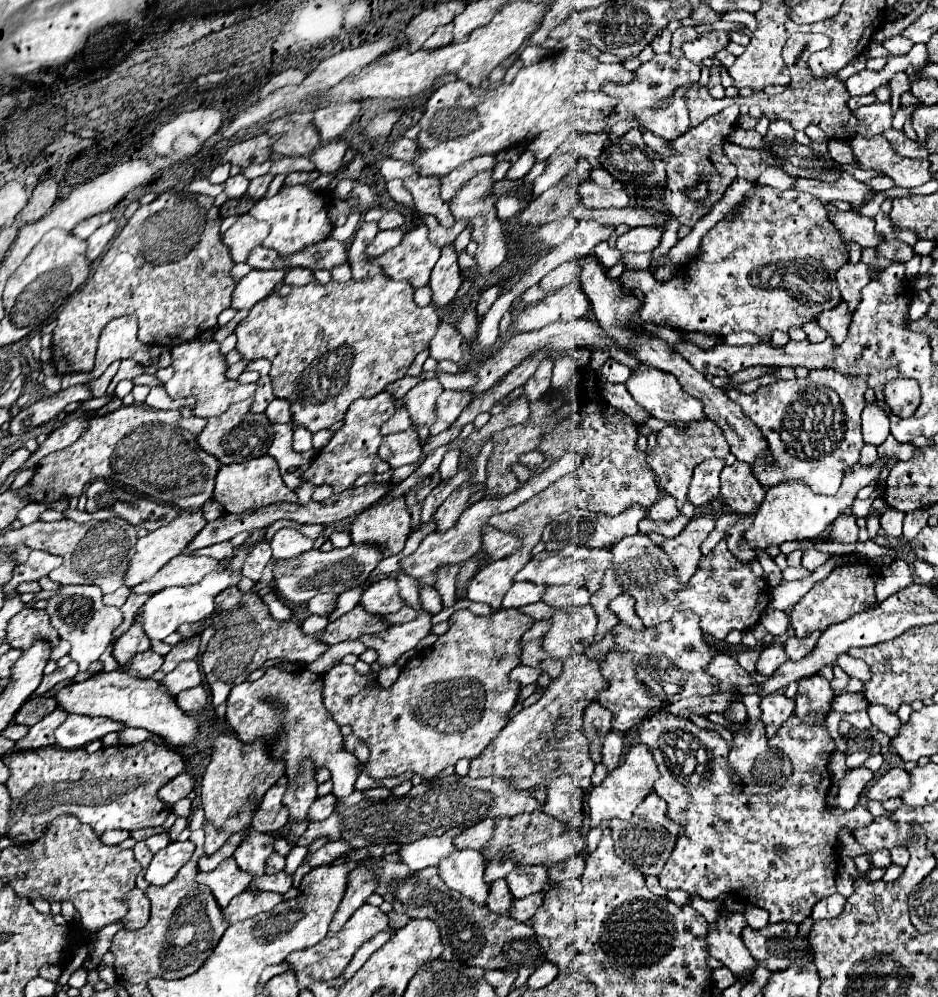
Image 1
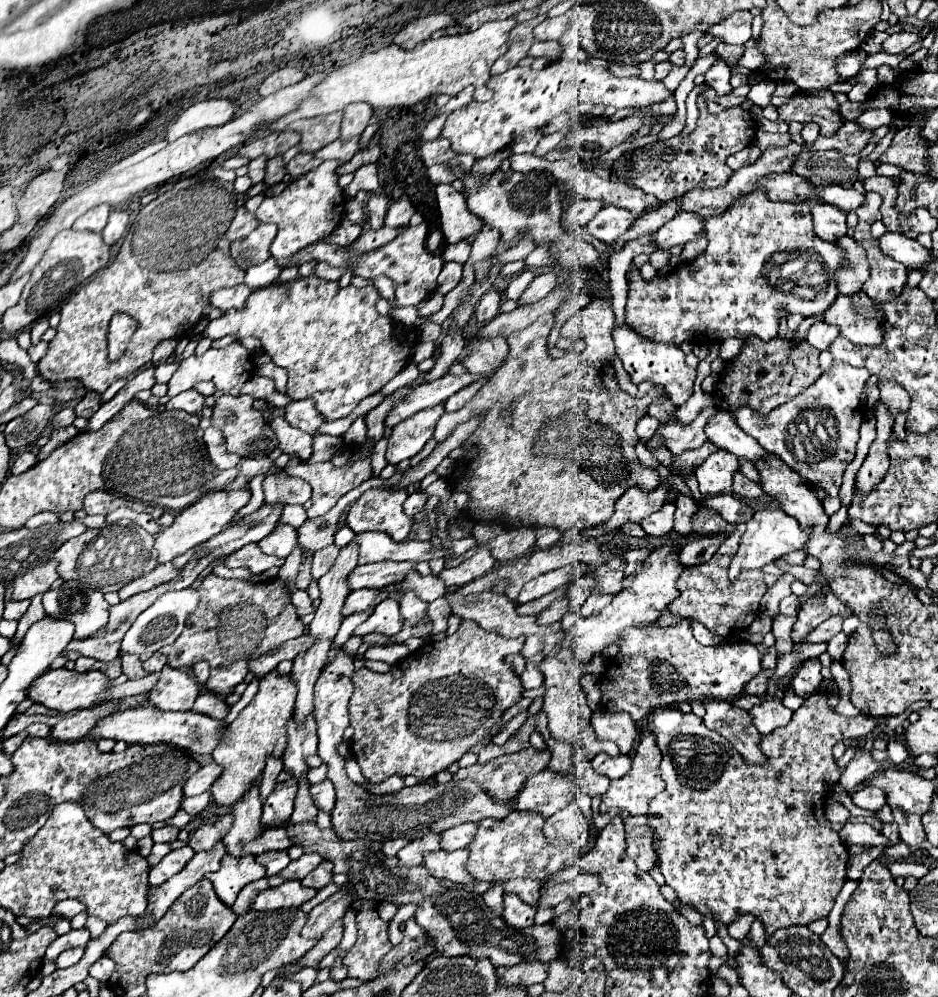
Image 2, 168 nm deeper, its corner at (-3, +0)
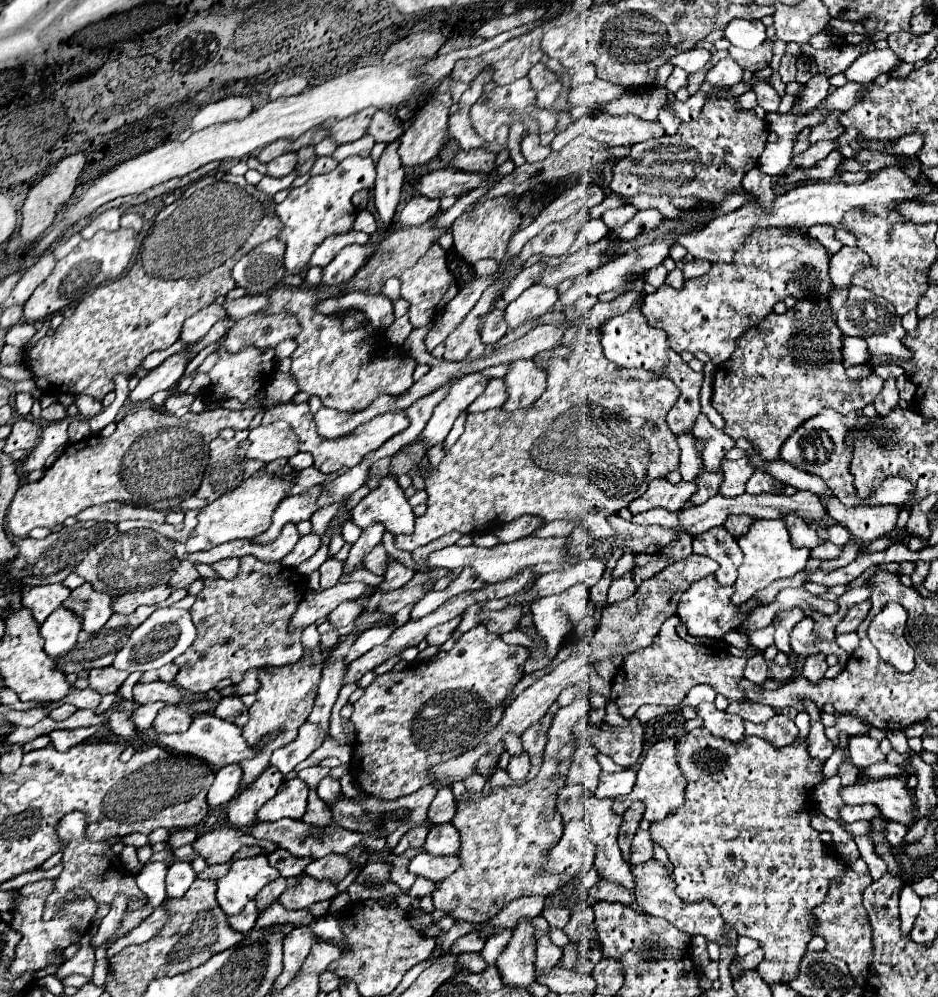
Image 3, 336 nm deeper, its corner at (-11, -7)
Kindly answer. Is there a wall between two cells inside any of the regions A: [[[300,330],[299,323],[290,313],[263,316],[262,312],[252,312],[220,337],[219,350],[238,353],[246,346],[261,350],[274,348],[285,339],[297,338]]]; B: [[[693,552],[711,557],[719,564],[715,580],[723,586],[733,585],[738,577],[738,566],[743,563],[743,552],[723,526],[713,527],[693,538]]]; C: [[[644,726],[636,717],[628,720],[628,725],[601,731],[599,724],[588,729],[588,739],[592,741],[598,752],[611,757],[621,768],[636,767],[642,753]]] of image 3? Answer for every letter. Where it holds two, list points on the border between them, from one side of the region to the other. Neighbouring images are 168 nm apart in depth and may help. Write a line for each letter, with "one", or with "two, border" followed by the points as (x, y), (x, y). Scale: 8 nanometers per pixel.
A: one
B: one
C: one

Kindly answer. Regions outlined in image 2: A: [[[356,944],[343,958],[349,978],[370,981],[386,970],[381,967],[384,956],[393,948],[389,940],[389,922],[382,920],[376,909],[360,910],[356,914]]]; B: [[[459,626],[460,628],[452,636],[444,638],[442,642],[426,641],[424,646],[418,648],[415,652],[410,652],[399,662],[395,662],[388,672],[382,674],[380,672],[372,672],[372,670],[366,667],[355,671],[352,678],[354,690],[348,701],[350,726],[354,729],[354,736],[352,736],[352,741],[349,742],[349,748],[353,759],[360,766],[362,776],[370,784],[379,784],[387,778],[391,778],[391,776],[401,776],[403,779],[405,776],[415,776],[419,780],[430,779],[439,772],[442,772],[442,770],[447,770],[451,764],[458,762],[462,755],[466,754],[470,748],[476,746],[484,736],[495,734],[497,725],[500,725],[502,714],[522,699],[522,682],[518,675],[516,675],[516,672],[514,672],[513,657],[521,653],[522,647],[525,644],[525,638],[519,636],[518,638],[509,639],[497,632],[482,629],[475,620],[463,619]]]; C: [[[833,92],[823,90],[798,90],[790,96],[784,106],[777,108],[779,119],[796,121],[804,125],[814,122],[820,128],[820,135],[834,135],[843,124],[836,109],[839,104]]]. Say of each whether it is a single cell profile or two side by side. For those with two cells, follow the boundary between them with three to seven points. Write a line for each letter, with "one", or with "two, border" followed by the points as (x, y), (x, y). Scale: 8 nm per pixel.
A: one
B: one
C: one

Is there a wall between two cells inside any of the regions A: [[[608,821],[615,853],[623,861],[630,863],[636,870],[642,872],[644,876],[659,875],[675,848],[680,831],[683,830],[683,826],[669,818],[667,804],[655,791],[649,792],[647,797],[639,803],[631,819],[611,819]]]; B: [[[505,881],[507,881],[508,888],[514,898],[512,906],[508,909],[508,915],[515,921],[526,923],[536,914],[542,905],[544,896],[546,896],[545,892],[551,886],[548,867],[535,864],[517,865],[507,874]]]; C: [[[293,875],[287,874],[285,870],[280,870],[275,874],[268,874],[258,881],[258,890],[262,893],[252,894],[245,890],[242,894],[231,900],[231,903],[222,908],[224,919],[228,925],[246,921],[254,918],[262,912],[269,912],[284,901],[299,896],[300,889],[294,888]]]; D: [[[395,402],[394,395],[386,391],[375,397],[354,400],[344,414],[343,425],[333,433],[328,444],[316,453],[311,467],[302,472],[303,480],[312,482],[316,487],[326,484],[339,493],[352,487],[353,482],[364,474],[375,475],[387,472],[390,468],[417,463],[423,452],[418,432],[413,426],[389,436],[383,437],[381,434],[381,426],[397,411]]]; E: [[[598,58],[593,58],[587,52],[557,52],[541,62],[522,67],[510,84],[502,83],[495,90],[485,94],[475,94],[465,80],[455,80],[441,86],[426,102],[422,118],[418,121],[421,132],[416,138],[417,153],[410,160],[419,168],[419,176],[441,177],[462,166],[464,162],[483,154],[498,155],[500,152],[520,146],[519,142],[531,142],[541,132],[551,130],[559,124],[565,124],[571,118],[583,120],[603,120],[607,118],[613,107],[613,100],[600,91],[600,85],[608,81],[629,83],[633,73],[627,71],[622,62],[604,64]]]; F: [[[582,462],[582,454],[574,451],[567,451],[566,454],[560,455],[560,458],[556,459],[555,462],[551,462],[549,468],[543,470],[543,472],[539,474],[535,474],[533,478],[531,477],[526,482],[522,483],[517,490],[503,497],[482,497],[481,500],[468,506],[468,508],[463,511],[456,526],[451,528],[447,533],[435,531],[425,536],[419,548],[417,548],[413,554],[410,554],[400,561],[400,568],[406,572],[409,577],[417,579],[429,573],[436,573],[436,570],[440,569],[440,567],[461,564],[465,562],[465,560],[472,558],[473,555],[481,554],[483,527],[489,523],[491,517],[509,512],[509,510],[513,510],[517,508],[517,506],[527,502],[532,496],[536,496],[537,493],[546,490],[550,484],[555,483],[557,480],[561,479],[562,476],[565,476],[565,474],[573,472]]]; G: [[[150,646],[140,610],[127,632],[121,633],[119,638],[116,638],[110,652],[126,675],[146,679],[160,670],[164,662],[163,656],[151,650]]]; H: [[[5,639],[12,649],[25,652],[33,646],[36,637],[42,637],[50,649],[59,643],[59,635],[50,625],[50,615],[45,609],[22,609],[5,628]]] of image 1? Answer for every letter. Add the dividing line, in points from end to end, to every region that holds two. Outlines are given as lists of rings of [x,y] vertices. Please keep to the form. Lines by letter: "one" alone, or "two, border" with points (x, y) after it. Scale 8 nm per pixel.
A: one
B: two, border (544, 892), (533, 893), (514, 899)
C: two, border (291, 887), (281, 893), (268, 890), (262, 891)
D: two, border (384, 437), (378, 444), (376, 452), (390, 467)
E: one
F: one
G: two, border (150, 649), (136, 653), (121, 668)
H: one

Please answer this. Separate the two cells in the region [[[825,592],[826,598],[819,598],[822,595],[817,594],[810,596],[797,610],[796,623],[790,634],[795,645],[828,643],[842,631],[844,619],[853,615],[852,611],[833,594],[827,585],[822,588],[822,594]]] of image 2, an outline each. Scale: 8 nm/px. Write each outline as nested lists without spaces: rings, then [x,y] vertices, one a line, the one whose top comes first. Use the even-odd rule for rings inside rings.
[[[827,585],[822,588],[822,594],[825,592],[826,598],[819,598],[822,595],[817,594],[810,596],[797,610],[797,614],[795,614],[796,623],[794,623],[790,634],[795,645],[805,643],[810,632],[814,631],[830,616],[849,618],[853,615],[852,611],[833,594],[831,588]]]
[[[830,616],[830,618],[818,625],[814,631],[810,632],[805,643],[828,643],[831,638],[842,631],[844,619],[841,616]]]

